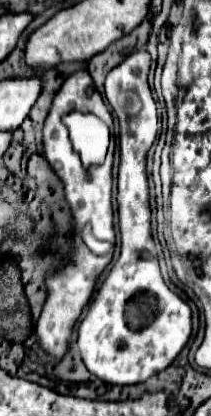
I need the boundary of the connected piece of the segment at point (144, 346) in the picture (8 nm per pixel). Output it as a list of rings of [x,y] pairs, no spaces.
[[[138,50],[106,76],[106,100],[120,120],[118,216],[122,250],[78,328],[78,348],[86,368],[108,384],[138,384],[164,370],[186,346],[192,330],[190,306],[162,280],[150,228],[146,152],[156,138],[156,104],[148,86],[150,54]]]

